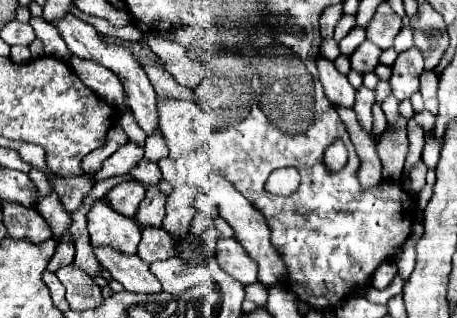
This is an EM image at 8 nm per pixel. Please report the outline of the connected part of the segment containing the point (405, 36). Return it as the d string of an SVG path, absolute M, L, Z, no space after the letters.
M402 28L400 30L400 34L396 36L396 40L394 40L394 48L398 50L398 52L404 52L406 48L412 48L414 46L414 42L412 42L412 30L410 28Z

